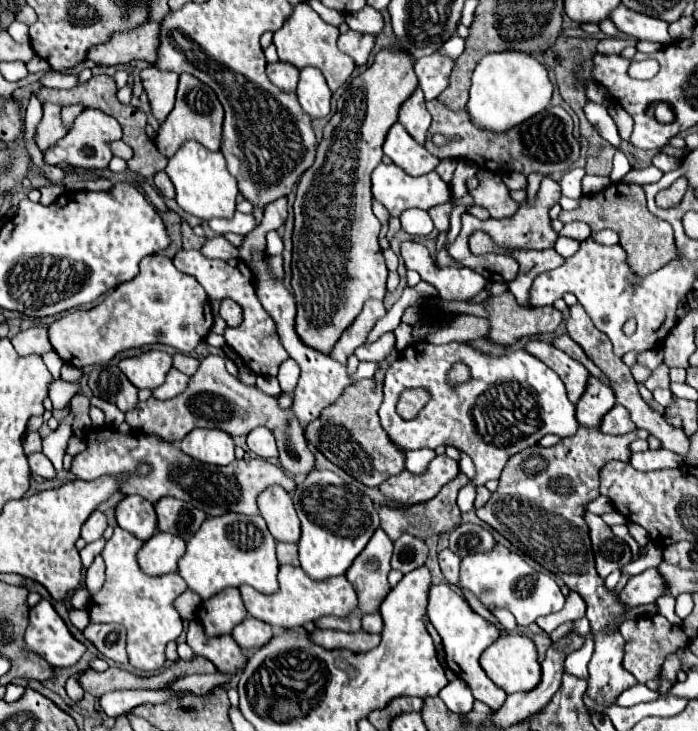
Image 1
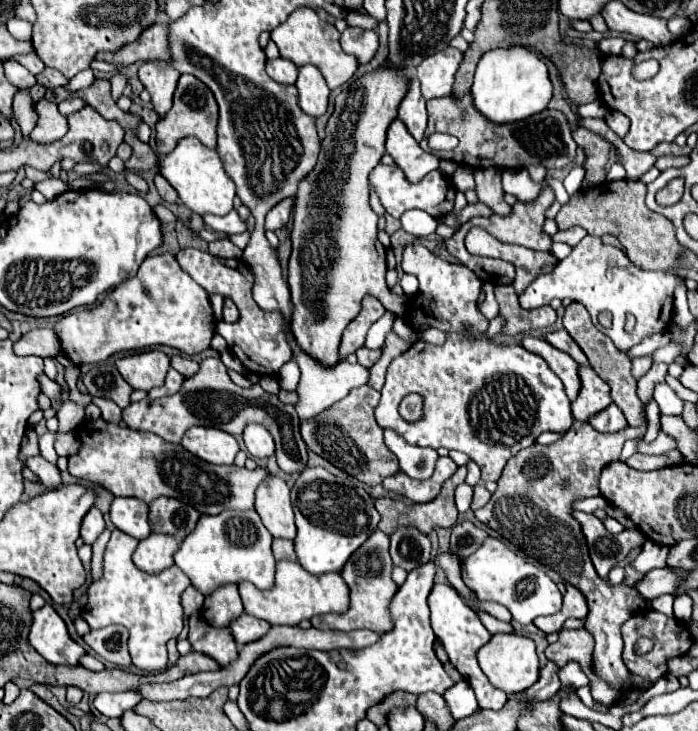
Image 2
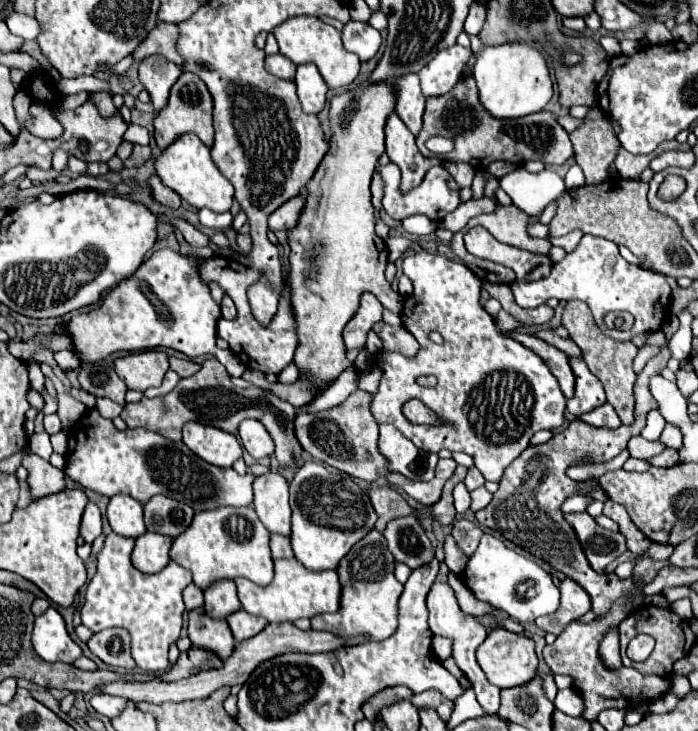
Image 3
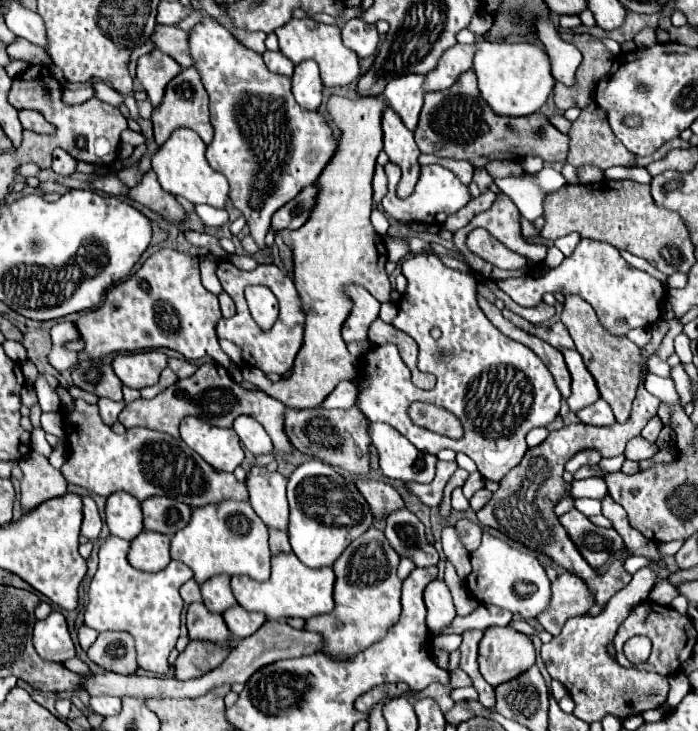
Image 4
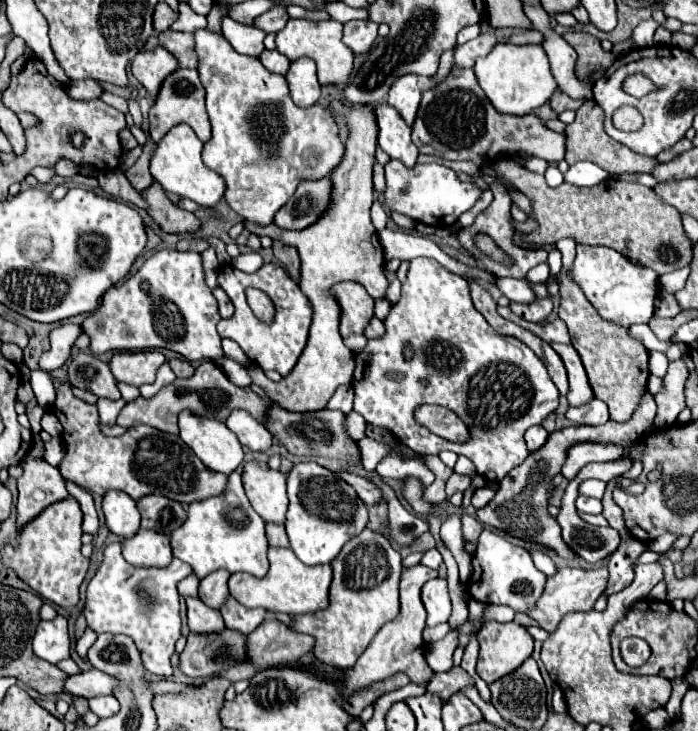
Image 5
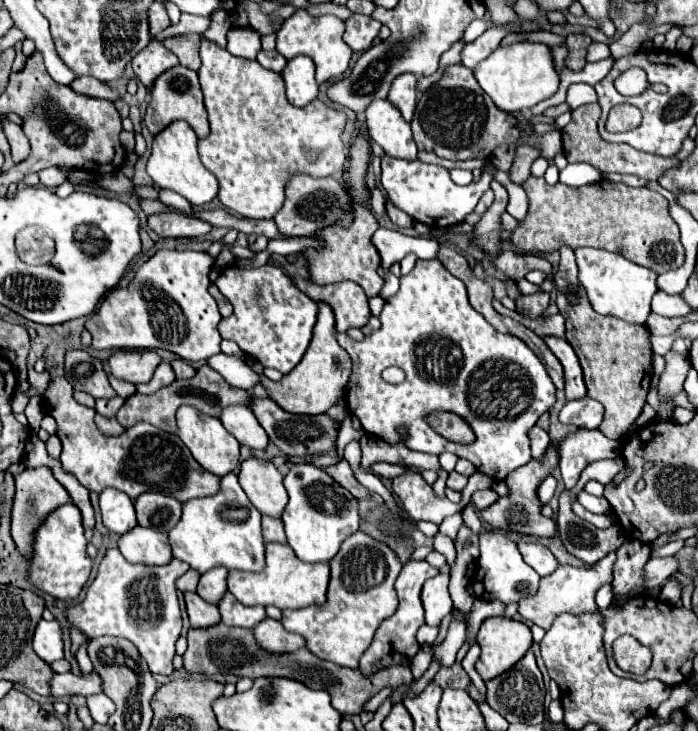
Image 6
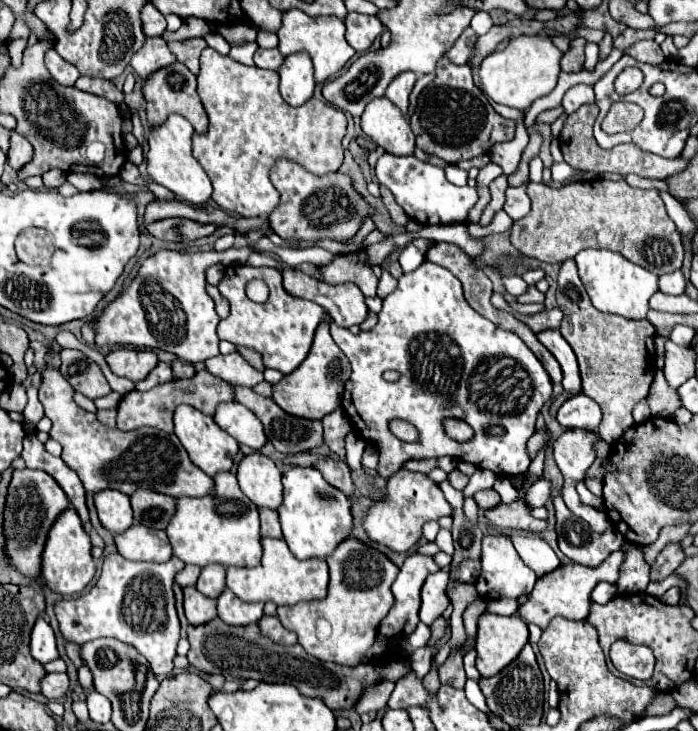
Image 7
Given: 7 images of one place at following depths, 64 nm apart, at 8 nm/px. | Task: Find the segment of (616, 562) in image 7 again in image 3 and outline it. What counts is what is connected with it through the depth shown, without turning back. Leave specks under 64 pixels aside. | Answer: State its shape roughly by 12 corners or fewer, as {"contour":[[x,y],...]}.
{"contour":[[570,578],[560,584],[560,608],[536,618],[544,632],[560,634],[590,612],[588,594]]}

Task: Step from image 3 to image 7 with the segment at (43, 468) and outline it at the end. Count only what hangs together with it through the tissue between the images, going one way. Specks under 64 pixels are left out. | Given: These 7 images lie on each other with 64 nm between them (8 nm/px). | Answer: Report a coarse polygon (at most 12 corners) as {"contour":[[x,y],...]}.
{"contour":[[16,470],[4,512],[6,552],[38,576],[52,520],[70,506],[44,470]]}

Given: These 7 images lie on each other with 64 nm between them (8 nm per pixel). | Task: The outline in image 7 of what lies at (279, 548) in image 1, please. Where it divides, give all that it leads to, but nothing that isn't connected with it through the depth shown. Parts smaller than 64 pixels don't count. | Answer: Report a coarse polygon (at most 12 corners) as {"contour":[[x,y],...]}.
{"contour":[[260,510],[262,538],[282,538],[276,512]]}

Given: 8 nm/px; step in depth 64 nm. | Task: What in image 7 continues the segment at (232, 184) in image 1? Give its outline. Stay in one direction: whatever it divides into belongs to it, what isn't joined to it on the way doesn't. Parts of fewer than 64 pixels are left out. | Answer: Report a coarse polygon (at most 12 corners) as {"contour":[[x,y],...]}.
{"contour":[[170,116],[150,130],[156,184],[202,206],[212,180],[192,156],[194,128]]}

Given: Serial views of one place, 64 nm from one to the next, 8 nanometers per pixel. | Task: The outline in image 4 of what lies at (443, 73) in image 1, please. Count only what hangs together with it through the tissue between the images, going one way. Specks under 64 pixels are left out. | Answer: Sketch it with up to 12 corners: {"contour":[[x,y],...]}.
{"contour":[[456,44],[424,74],[424,92],[450,88],[472,68],[474,44]]}

